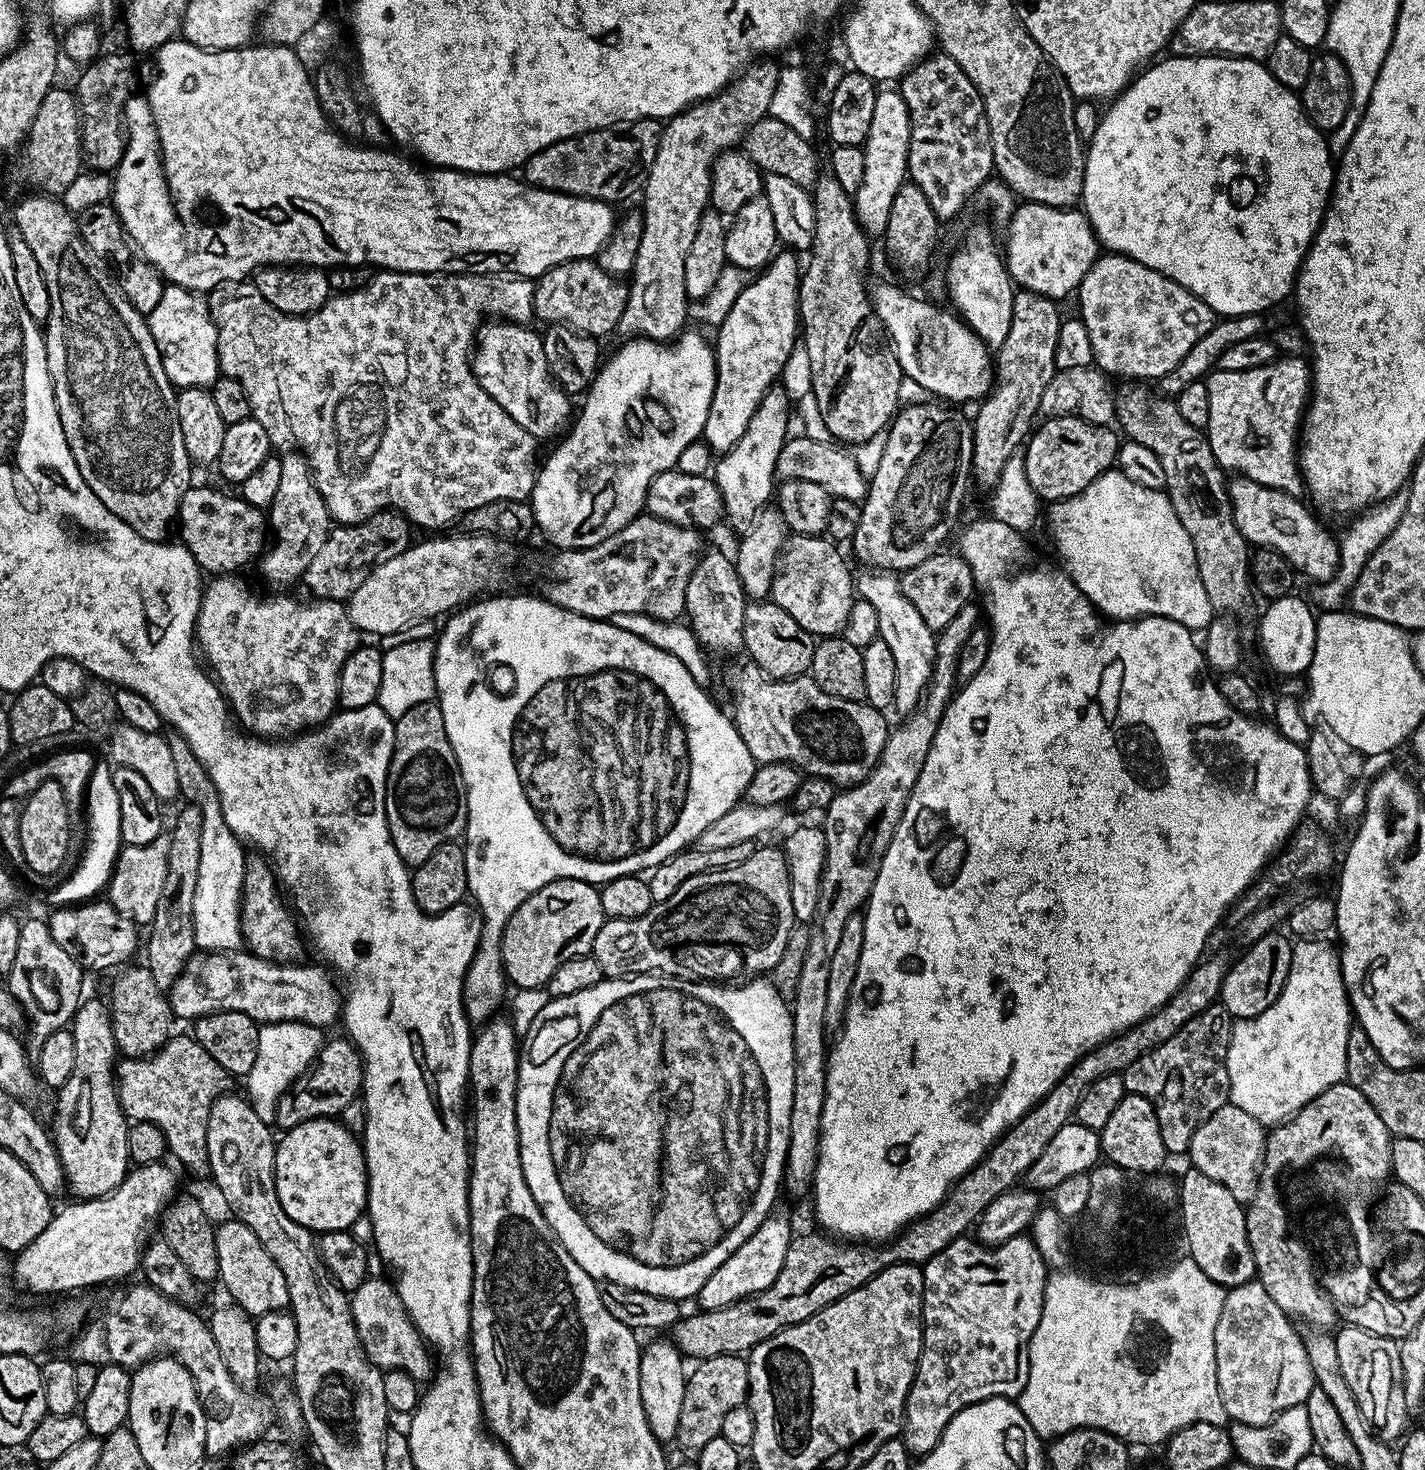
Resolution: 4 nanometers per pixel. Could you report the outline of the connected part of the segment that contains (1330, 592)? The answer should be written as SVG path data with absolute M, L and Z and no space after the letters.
M1401 490L1391 496L1388 500L1384 500L1380 504L1372 505L1359 513L1347 528L1344 536L1341 535L1340 541L1340 560L1339 570L1337 570L1334 578L1326 583L1311 583L1305 597L1313 609L1323 612L1339 612L1345 609L1348 602L1348 593L1355 586L1355 582L1362 572L1367 558L1373 554L1374 550L1380 546L1390 533L1398 526L1400 518L1403 516L1405 506L1407 505L1407 491Z

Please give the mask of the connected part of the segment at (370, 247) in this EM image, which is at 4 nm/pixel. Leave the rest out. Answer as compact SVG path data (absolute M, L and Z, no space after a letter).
M183 38L171 40L168 44L164 44L156 49L154 59L156 59L156 76L157 80L148 88L145 96L133 95L129 99L128 105L124 108L124 118L126 121L126 143L124 153L120 159L120 165L114 170L114 179L112 182L112 194L110 203L116 209L118 218L122 222L125 232L128 234L129 241L142 253L145 260L151 262L154 267L164 277L169 285L177 288L189 288L191 292L199 292L207 294L213 288L218 288L222 284L231 284L233 282L244 282L249 279L257 270L267 268L269 266L307 266L309 268L323 268L325 270L333 270L339 264L377 264L375 267L380 270L390 272L427 272L429 274L515 274L525 278L539 278L544 273L549 272L556 264L561 264L567 260L587 260L595 257L600 249L610 237L612 230L618 223L618 216L613 205L604 204L601 200L583 200L577 196L567 196L561 192L547 192L544 188L534 188L531 184L523 179L511 180L513 177L508 174L477 174L474 172L455 172L453 168L438 168L435 166L425 167L425 172L420 168L415 168L410 161L404 156L399 156L396 152L387 152L389 149L384 146L361 146L359 143L345 140L324 116L323 110L318 102L318 94L313 77L304 69L304 64L295 56L293 49L288 46L260 46L264 48L252 48L253 46L245 46L243 48L231 48L230 50L222 50L221 52L207 52L198 46L188 43Z

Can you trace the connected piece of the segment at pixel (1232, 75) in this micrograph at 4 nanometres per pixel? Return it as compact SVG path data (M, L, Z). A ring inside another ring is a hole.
M1172 56L1167 59L1161 64L1153 63L1145 67L1111 101L1112 109L1099 117L1096 133L1087 145L1084 157L1082 211L1096 231L1097 241L1103 247L1105 244L1109 253L1128 256L1158 270L1166 278L1178 282L1178 286L1190 290L1190 294L1202 298L1202 302L1206 302L1206 306L1210 306L1217 317L1267 313L1267 308L1293 295L1296 273L1312 245L1312 237L1320 228L1320 221L1324 218L1332 195L1333 153L1328 147L1325 133L1308 121L1299 95L1278 83L1274 74L1270 74L1261 61L1244 60L1240 56Z

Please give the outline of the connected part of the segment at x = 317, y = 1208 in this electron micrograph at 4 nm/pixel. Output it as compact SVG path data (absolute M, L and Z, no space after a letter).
M331 1118L302 1122L287 1129L283 1135L276 1146L276 1189L282 1210L286 1210L298 1226L306 1226L313 1234L351 1229L351 1224L359 1216L361 1219L368 1207L368 1167L357 1133L344 1127L339 1119Z

